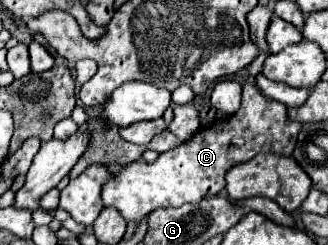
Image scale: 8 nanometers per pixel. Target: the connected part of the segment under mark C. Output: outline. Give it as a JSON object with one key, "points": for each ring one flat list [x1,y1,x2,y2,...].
{"points":[[246,83,244,85,244,93,242,93,242,107,224,119,212,121,208,127,198,129,188,141,184,141,180,147,164,151,158,155,158,159,154,163,146,163,146,161,134,161,128,167,124,167,112,181,108,181,102,189,102,201,106,207,114,207,120,211,120,215,126,221,140,221,142,217,150,215,156,209,162,207,180,207,184,203,198,203,204,197,212,197,218,195,224,189,224,175,230,167,250,161,252,157,256,157,258,153,278,153,278,155,292,155,294,147,296,147,296,137,302,129,302,123,298,121,290,121,286,115,288,107,280,101,272,101,266,99,254,85]]}

